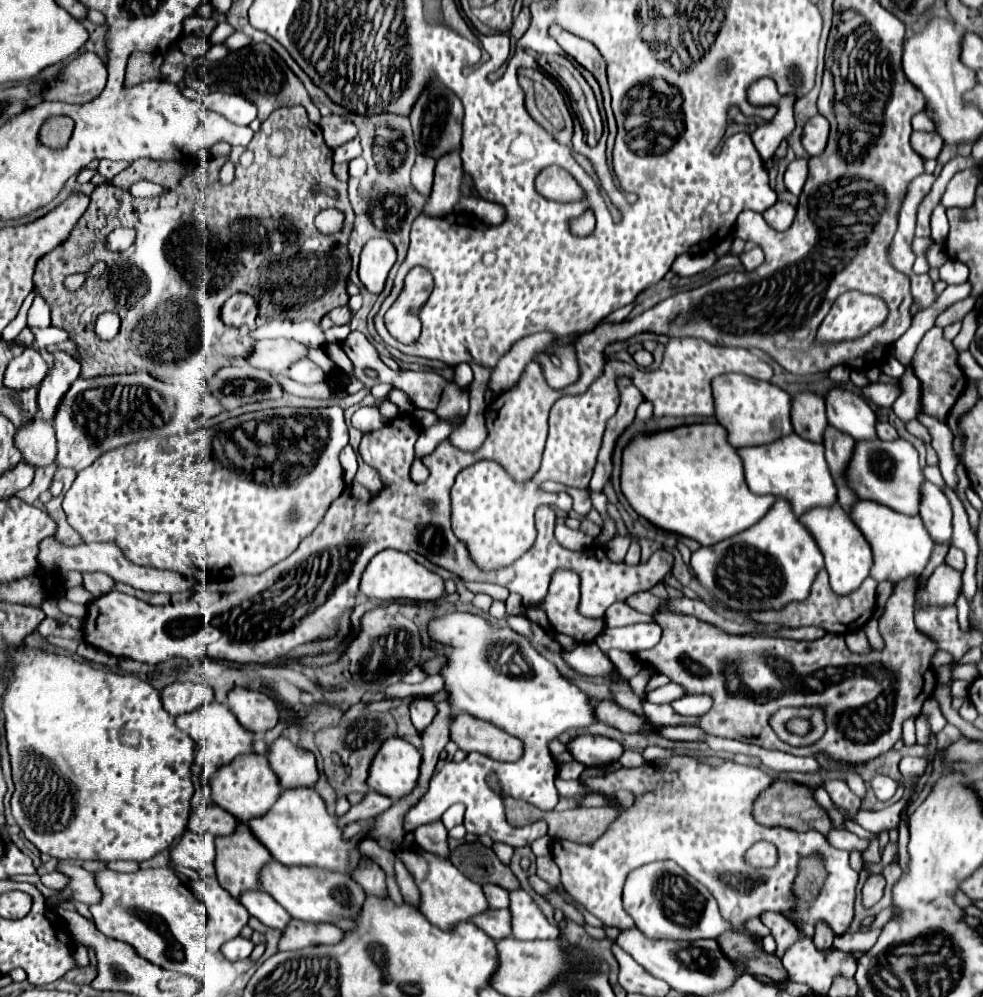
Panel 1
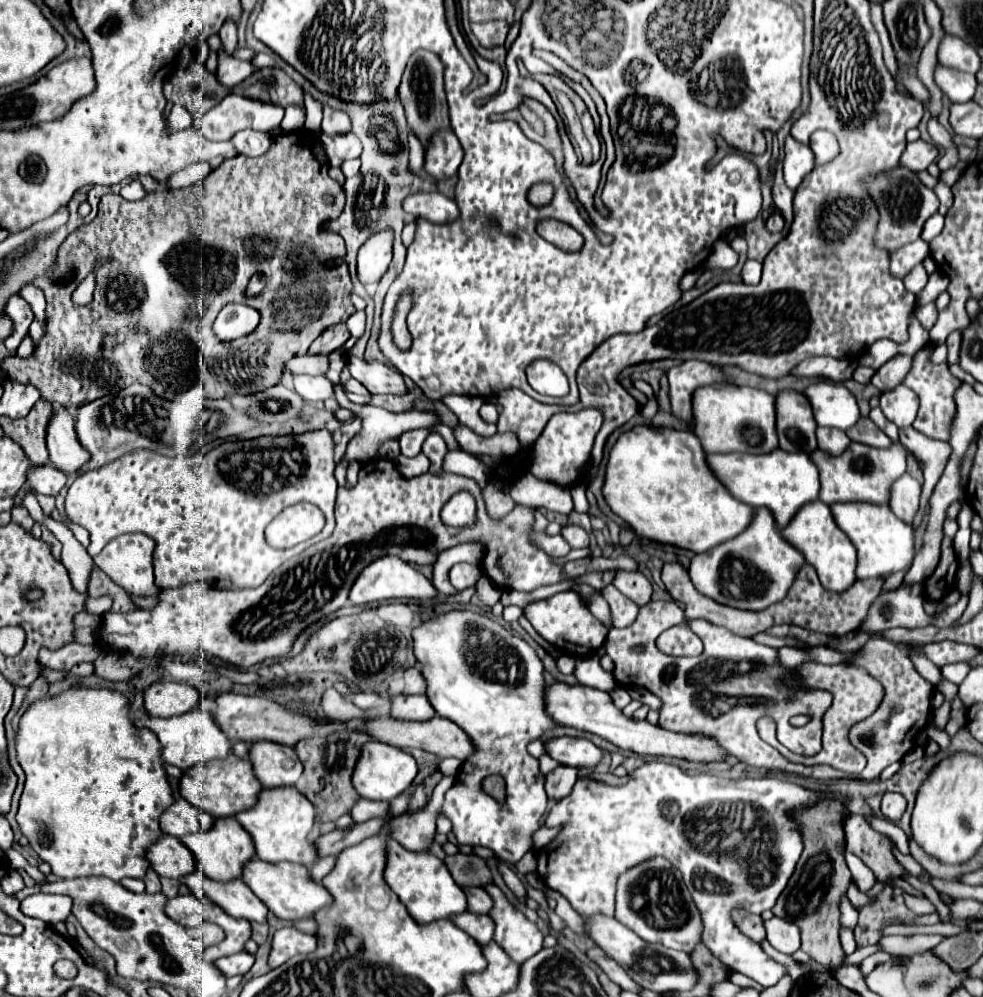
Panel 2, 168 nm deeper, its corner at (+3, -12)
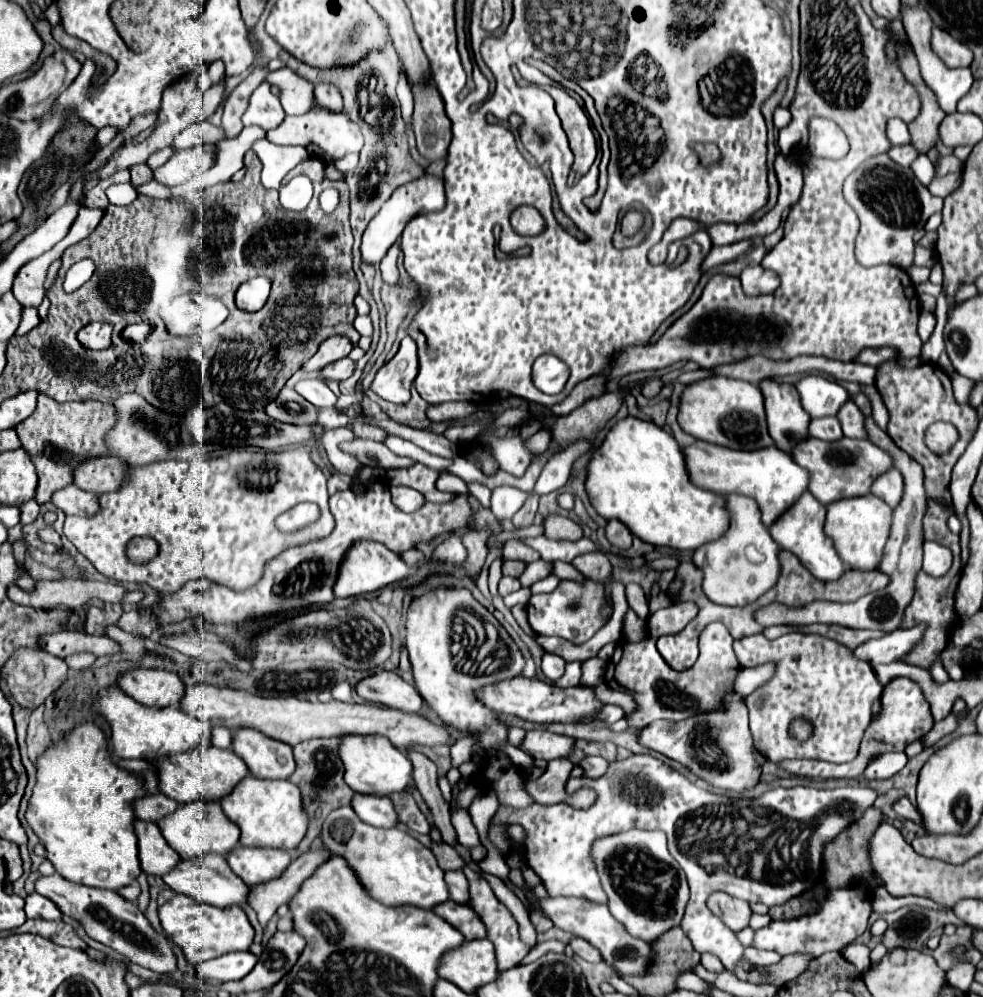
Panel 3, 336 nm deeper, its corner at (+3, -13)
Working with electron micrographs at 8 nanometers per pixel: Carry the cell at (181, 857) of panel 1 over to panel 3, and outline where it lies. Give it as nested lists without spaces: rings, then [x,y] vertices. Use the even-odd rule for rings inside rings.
[[[137,819],[135,821],[135,833],[139,839],[141,869],[147,875],[163,877],[171,867],[177,867],[181,857],[177,855],[177,851],[173,851],[169,847],[169,843],[165,843],[165,837],[161,835],[157,823]]]

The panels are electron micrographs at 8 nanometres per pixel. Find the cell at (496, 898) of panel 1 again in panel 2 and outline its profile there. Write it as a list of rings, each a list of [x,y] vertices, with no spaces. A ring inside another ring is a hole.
[[[463,888],[467,896],[467,910],[477,912],[477,914],[487,914],[493,906],[491,896],[483,888]]]

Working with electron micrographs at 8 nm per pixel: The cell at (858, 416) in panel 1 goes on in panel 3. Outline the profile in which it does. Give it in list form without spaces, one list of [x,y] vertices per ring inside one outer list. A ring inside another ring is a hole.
[[[807,375],[797,385],[803,409],[815,417],[833,417],[849,401],[849,393],[835,381],[819,375]]]

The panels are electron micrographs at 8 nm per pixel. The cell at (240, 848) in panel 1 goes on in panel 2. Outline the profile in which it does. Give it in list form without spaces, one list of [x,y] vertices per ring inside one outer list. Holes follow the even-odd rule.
[[[217,818],[211,830],[201,830],[201,832],[191,832],[179,838],[193,854],[197,868],[201,868],[209,878],[227,882],[233,878],[241,876],[243,864],[255,856],[255,846],[251,836],[245,832],[245,828],[235,820],[235,818]]]

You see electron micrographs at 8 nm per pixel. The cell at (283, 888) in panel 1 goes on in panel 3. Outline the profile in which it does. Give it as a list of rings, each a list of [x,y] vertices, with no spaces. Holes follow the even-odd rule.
[[[237,845],[237,849],[227,855],[227,863],[233,873],[241,877],[249,887],[277,879],[289,867],[291,861],[293,859],[287,851],[257,849],[243,845]]]

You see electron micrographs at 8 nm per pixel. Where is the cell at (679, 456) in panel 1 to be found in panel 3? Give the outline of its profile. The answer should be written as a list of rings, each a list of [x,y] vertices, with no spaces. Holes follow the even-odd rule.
[[[627,417],[613,425],[589,463],[585,487],[601,517],[619,519],[635,537],[651,545],[695,551],[729,529],[725,497],[691,483],[683,449],[653,421]]]

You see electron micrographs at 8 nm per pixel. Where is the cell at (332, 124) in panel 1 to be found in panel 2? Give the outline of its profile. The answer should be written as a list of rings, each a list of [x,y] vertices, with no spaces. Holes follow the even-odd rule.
[[[327,104],[323,106],[323,132],[327,134],[339,134],[345,130],[351,130],[351,120],[345,112],[341,110],[333,110]]]

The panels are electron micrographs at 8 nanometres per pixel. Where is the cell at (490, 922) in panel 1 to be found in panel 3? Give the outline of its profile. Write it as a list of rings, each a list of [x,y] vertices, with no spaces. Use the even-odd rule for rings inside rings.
[[[445,901],[437,907],[433,907],[433,911],[439,917],[443,917],[447,923],[451,923],[455,929],[459,929],[463,933],[465,941],[487,937],[485,925],[481,923],[479,915],[469,905],[459,905],[455,901]]]

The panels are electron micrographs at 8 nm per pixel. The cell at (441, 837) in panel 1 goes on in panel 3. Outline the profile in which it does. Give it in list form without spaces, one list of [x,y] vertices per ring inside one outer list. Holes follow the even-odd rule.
[[[355,795],[351,801],[353,811],[361,821],[381,829],[393,829],[399,823],[399,815],[389,797],[379,795]]]

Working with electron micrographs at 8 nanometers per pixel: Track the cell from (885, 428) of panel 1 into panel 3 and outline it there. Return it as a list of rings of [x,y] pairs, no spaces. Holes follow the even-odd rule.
[[[847,401],[841,407],[841,411],[837,413],[837,419],[841,421],[841,427],[843,427],[845,437],[869,439],[867,429],[865,429],[865,415],[861,413],[861,409],[853,401]]]

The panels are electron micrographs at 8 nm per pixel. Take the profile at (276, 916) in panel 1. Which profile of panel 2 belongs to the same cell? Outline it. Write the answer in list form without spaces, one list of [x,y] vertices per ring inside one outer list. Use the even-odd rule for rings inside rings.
[[[195,870],[181,878],[185,886],[195,896],[207,896],[213,904],[223,908],[233,918],[245,918],[249,922],[265,922],[267,920],[267,908],[261,904],[261,900],[251,892],[251,888],[243,880],[231,880],[231,882],[217,882],[201,874],[201,870]]]

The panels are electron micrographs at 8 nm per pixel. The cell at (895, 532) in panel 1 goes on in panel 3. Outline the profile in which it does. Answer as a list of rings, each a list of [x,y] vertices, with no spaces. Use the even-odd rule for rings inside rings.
[[[865,495],[857,499],[841,499],[841,503],[827,505],[827,523],[825,533],[833,539],[841,559],[859,571],[875,571],[885,557],[885,543],[889,539],[893,509],[887,503],[881,503],[875,495]]]

